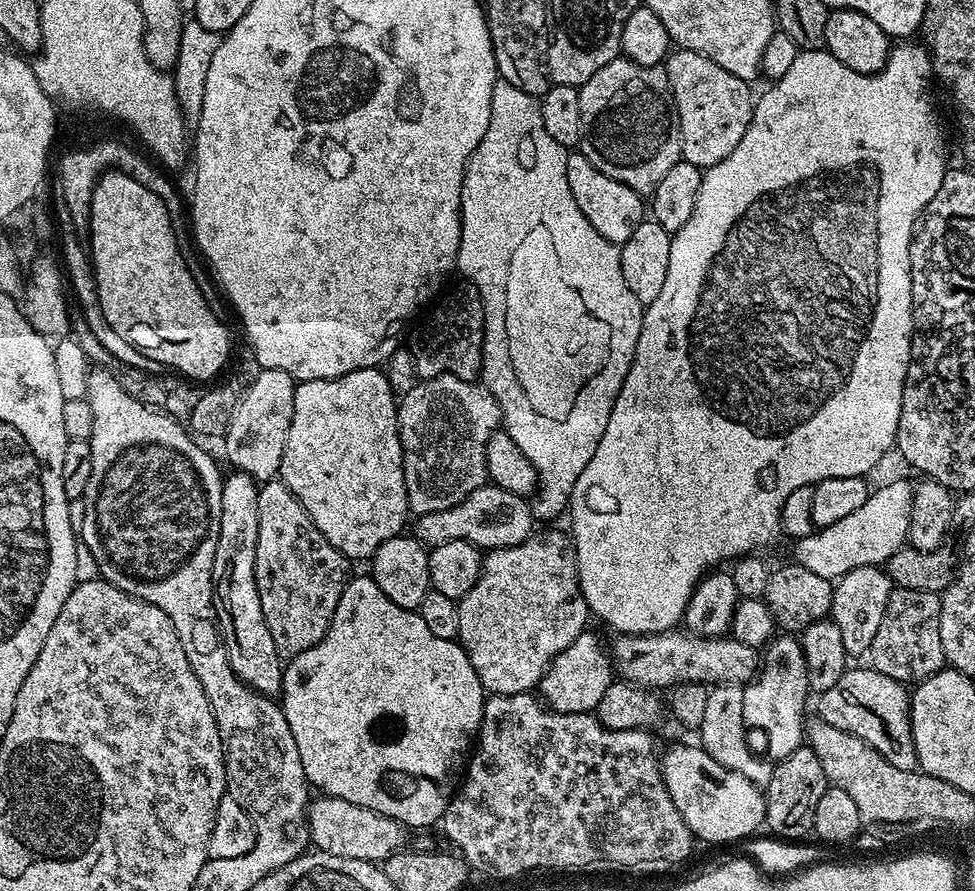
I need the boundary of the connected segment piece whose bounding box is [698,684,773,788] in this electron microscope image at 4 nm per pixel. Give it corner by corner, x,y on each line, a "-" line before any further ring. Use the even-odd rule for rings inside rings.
718,684
709,687
706,711
698,729
700,735
698,744
702,751
710,754
710,758
714,758
714,762
742,774
755,786
765,788
770,782
773,765
763,755
755,756
748,749
748,740
744,737
746,725
742,714
743,697
744,690
739,684

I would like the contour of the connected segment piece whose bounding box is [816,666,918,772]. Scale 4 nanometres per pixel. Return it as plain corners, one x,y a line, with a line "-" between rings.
867,666
849,667
838,678
830,690
819,693
816,704
819,719
830,726
838,726
838,730
846,730
862,742
866,742
890,766
898,766
898,770
917,771
916,747
912,737
912,705
910,692
901,681
886,678
886,674
878,674
878,670

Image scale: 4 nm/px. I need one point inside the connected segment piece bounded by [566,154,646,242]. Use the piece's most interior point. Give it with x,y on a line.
610,206

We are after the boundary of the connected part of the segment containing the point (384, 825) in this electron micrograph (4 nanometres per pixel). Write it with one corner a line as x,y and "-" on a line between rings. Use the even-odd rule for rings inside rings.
317,795
308,805
308,835
311,843
317,849
338,858
350,858
351,860
370,860
383,862
401,851
405,847
404,832
405,825
400,824
394,818
378,814
366,806
354,806
354,802
346,802
346,798
337,796

